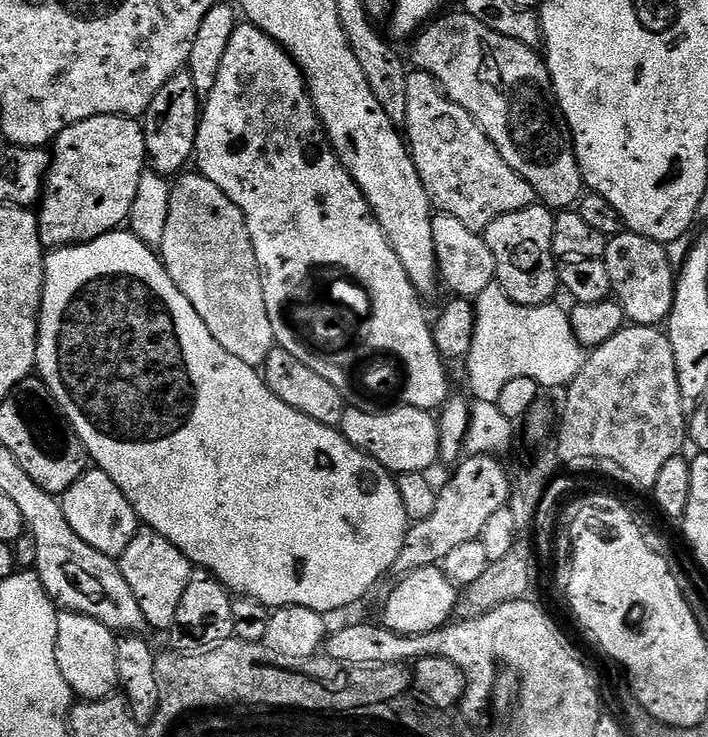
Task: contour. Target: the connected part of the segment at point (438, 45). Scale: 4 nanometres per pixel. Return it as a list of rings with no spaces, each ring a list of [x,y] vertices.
[[[463,10],[443,16],[433,19],[415,37],[413,65],[433,76],[441,90],[475,118],[498,154],[530,182],[539,203],[553,210],[579,205],[586,192],[584,176],[543,55],[514,42],[514,38],[505,38],[498,30],[490,30],[490,26],[482,26],[478,18]]]

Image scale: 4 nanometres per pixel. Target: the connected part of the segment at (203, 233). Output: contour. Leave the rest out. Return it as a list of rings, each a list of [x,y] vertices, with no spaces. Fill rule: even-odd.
[[[185,171],[176,182],[172,192],[167,193],[168,213],[158,255],[164,261],[164,268],[174,286],[186,294],[190,306],[198,310],[198,318],[206,322],[206,330],[210,330],[210,334],[214,334],[214,338],[234,354],[234,358],[242,358],[242,362],[259,369],[266,362],[270,350],[277,347],[278,337],[270,322],[270,314],[266,314],[266,294],[262,294],[260,267],[254,254],[252,236],[244,221],[244,211],[230,202],[230,198],[226,198],[226,194],[222,194],[222,190],[218,190],[210,178],[201,176],[199,171]]]

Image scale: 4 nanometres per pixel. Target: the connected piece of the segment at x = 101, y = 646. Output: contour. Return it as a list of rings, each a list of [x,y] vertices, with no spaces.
[[[61,611],[58,615],[58,642],[56,657],[58,670],[70,686],[70,690],[81,701],[105,700],[120,688],[118,674],[117,633],[110,631],[102,622],[77,612]]]

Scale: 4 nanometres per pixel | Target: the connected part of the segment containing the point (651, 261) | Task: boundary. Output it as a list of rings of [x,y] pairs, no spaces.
[[[625,230],[609,239],[603,261],[606,270],[610,270],[614,299],[622,306],[625,321],[647,328],[663,325],[672,313],[678,279],[667,247],[642,234]]]

